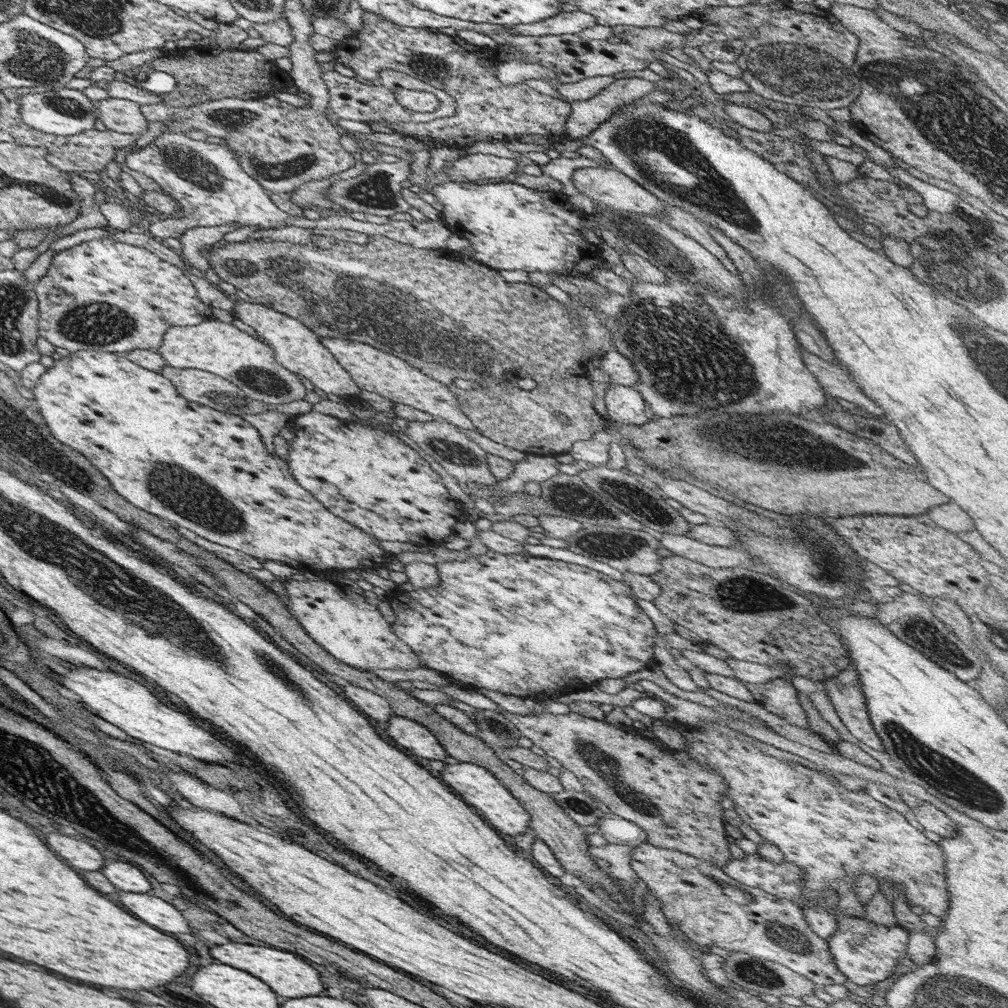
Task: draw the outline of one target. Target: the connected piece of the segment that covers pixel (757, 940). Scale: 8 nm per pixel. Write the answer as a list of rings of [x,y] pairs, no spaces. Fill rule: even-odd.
[[[647,842],[634,848],[630,860],[632,869],[648,886],[648,892],[660,902],[660,908],[668,922],[678,924],[684,938],[691,945],[701,945],[709,949],[716,946],[730,953],[745,953],[764,958],[791,968],[818,986],[849,984],[847,976],[834,964],[835,958],[831,954],[828,940],[820,939],[820,936],[808,927],[803,910],[798,904],[762,889],[742,885],[706,860],[676,850],[656,848]]]

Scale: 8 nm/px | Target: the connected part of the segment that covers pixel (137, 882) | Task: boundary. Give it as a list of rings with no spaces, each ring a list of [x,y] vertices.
[[[106,859],[106,864],[100,872],[108,877],[117,890],[136,892],[136,894],[150,894],[152,890],[146,873],[122,859],[117,861]]]

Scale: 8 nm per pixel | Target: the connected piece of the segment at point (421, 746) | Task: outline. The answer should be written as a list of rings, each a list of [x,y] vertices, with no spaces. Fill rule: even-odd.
[[[392,715],[387,723],[388,736],[422,758],[444,760],[448,755],[439,740],[422,724],[404,716]]]

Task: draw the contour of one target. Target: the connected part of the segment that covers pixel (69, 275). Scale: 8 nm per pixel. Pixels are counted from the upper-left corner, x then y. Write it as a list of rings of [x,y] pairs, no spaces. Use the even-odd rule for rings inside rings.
[[[108,238],[90,240],[82,242],[78,246],[61,250],[54,254],[51,265],[47,273],[34,283],[34,290],[38,298],[39,308],[39,336],[44,337],[49,343],[60,348],[66,348],[70,353],[78,353],[80,350],[94,350],[95,352],[108,352],[126,354],[130,350],[159,350],[163,344],[166,332],[172,326],[197,326],[208,319],[214,318],[212,315],[212,307],[205,304],[190,279],[175,265],[160,259],[156,254],[152,253],[142,246],[134,246],[112,240]]]

